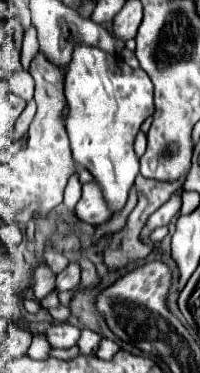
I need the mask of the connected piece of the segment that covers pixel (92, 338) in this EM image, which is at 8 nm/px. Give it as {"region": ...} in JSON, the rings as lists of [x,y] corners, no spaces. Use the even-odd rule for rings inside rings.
{"region":[[[82,330],[80,338],[78,338],[78,348],[80,354],[94,354],[98,350],[98,342],[100,342],[100,334],[92,332],[92,330]]]}

